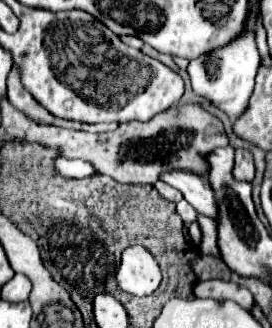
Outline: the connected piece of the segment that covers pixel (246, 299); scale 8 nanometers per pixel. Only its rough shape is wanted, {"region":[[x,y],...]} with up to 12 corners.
{"region":[[221,279],[197,281],[195,295],[235,301],[253,311],[253,295]]}

